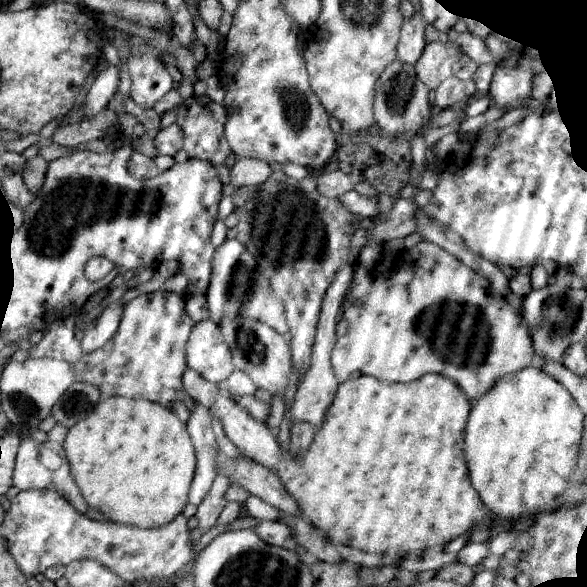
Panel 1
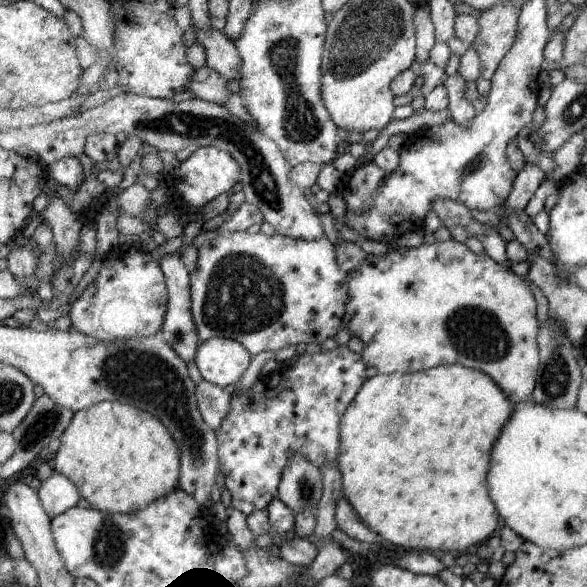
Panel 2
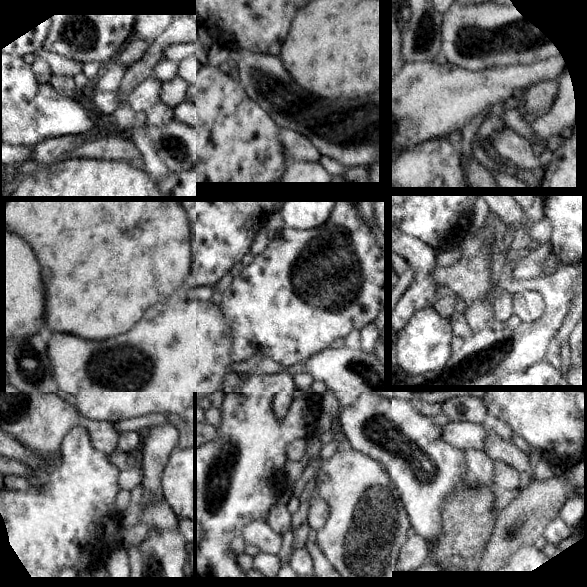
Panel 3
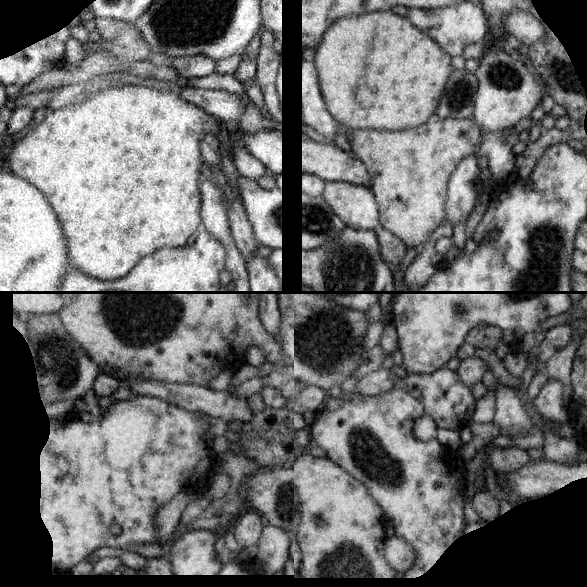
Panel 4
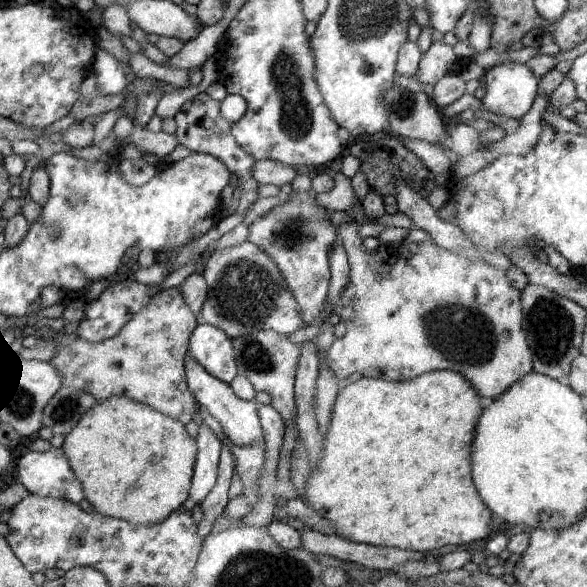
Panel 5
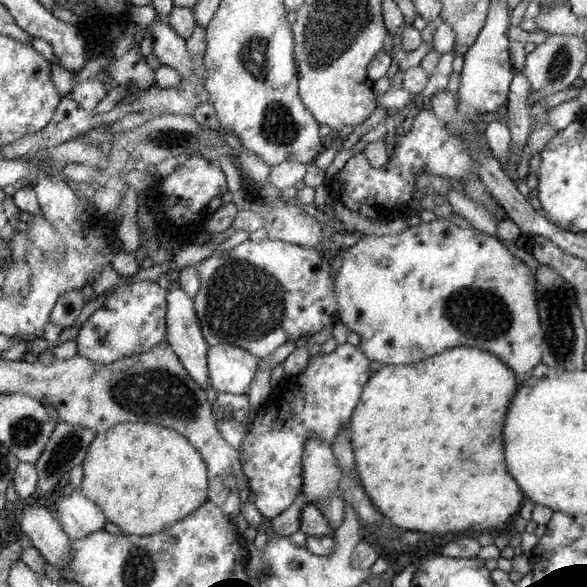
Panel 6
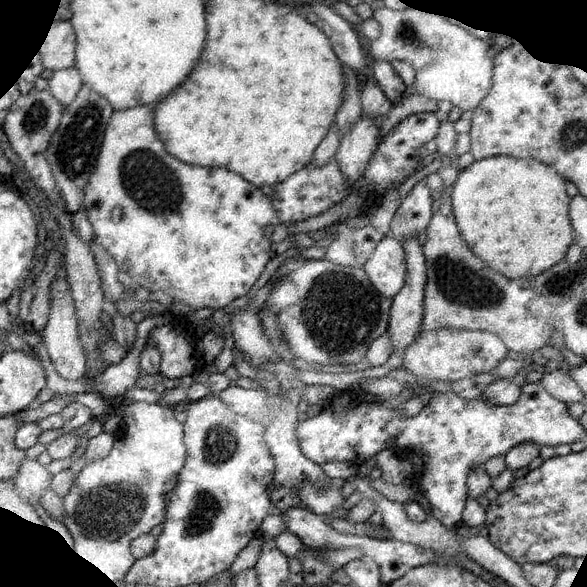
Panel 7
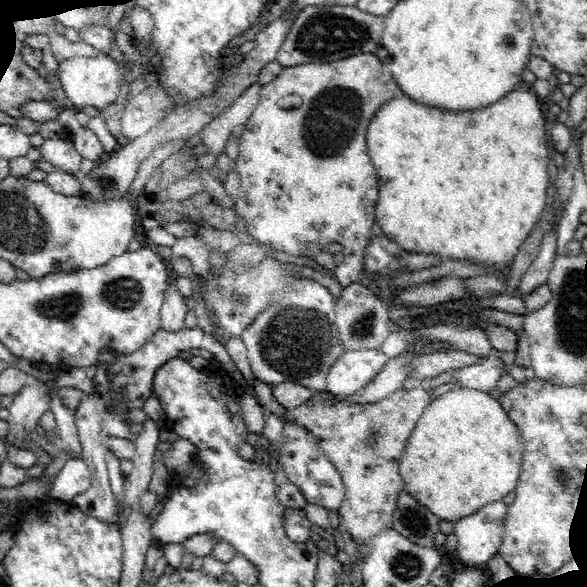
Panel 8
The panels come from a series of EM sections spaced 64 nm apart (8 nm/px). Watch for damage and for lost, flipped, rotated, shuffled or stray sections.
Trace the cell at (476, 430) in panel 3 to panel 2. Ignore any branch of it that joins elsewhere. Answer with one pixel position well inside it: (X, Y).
(222, 57)

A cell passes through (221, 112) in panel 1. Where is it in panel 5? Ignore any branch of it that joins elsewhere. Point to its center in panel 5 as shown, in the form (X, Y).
(200, 126)

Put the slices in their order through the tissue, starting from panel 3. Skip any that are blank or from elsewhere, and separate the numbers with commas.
3, 2, 6, 7, 8, 5, 4, 1

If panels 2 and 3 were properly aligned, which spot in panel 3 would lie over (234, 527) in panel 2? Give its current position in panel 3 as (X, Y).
(204, 51)

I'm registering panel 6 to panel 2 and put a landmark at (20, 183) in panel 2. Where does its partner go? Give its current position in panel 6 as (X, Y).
(9, 216)

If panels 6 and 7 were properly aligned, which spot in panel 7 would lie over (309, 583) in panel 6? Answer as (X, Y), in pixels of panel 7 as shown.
(432, 38)

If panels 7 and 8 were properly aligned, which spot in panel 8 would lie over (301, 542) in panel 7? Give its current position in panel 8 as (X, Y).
(73, 409)

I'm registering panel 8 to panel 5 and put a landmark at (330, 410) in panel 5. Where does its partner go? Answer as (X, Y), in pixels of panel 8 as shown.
(409, 255)

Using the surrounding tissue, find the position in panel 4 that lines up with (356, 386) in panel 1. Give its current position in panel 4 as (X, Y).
(186, 232)

